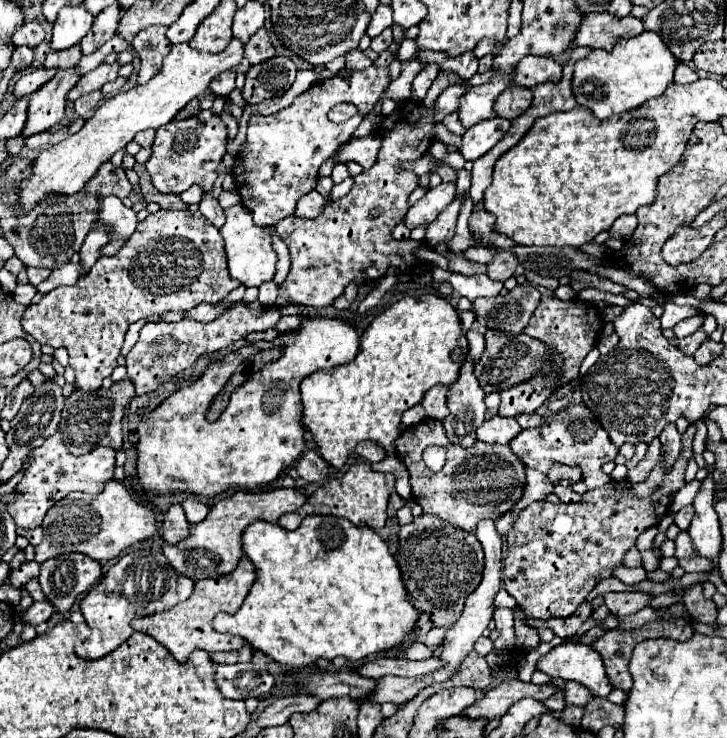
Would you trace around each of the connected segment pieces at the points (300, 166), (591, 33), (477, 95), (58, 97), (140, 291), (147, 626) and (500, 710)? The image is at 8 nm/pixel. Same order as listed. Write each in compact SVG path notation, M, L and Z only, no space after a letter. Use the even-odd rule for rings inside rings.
M375 67L363 71L341 71L339 75L313 83L305 93L295 97L293 105L273 115L253 113L247 125L247 141L241 153L235 157L233 177L235 187L243 199L243 205L253 213L253 221L259 227L271 227L277 221L295 213L297 201L315 189L319 167L351 139L363 117L377 103L379 95L389 87L391 77L387 67ZM339 103L357 105L359 113L345 123L331 123L327 113Z
M589 13L583 15L581 27L573 35L573 45L611 51L619 37L635 37L643 31L643 19L633 15L613 17L609 13Z
M499 77L499 79L493 79L485 85L471 87L467 93L463 93L459 99L459 111L457 111L463 127L469 129L483 119L495 117L493 103L495 103L497 95L501 91L505 91L509 85L511 85L509 77Z
M67 67L67 69L59 69L55 73L55 77L41 87L41 91L35 91L31 95L29 101L29 117L23 129L23 137L29 137L33 133L41 133L53 125L57 125L63 115L65 115L65 95L69 93L69 89L75 87L75 83L79 81L79 71L77 67Z
M161 208L137 225L137 231L117 255L99 257L89 273L75 285L61 285L47 293L39 303L29 305L23 313L23 329L39 343L41 335L45 335L45 343L53 349L61 345L67 347L69 365L75 371L75 383L79 389L97 391L101 381L117 367L123 337L131 323L163 311L187 311L202 303L217 304L239 285L241 283L229 275L223 237L215 225L211 225L199 211L191 213L189 209L169 211Z
M243 557L237 563L235 571L231 571L229 575L223 575L219 579L201 579L201 581L197 581L195 589L193 589L193 595L189 599L177 603L173 609L133 619L133 629L157 639L181 663L185 663L189 659L191 651L195 651L195 649L203 649L203 651L233 651L233 649L239 649L239 647L243 647L245 641L237 635L217 633L213 629L211 621L213 621L215 613L219 613L219 611L235 613L241 607L243 599L247 597L247 593L253 585L253 579L255 579L255 567L249 559Z
M505 679L497 687L489 689L471 707L467 707L463 715L465 717L469 715L469 719L499 719L519 699L533 697L537 701L545 701L553 693L555 689L551 685L533 685L533 683L523 683L519 679Z

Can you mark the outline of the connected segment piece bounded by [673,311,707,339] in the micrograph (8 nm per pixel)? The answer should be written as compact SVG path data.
M699 311L697 315L693 315L693 317L689 317L689 319L683 319L683 321L679 321L679 323L677 323L673 328L676 337L683 339L687 337L687 335L693 335L697 329L701 329L701 325L703 325L705 317L707 317L707 313Z

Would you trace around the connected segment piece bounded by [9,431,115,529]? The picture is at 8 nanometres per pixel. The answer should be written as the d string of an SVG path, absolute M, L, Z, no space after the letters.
M55 431L49 439L45 439L45 443L41 447L33 449L33 461L31 461L23 481L17 485L17 491L21 491L23 497L15 499L9 505L9 513L17 527L35 529L41 525L47 511L59 499L63 499L67 493L71 493L71 491L83 491L83 493L91 493L91 495L101 493L105 481L113 479L113 471L115 471L115 451L111 447L97 447L87 455L75 457L65 447L61 433Z

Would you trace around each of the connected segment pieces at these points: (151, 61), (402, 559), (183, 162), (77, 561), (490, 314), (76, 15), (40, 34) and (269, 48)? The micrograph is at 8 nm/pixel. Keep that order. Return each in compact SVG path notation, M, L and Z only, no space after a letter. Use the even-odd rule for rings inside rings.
M147 27L145 31L139 31L139 35L133 39L133 49L139 53L141 69L137 83L147 83L159 69L163 57L171 51L171 43L165 37L167 27Z
M419 515L409 525L403 525L399 529L399 541L397 543L399 543L399 551L397 551L395 559L399 563L401 577L403 577L403 583L407 587L407 595L409 595L413 607L419 613L427 613L433 627L449 629L459 619L461 609L465 605L465 599L469 597L469 593L475 591L477 583L481 581L483 551L481 551L479 539L475 537L475 533L453 527L435 515Z
M211 109L163 125L161 129L157 129L153 155L147 161L147 171L151 175L153 185L161 193L183 193L193 183L199 183L203 191L211 191L217 179L217 165L225 153L225 141L227 141L227 127L221 121L221 117Z
M65 553L41 563L39 583L45 599L61 613L67 613L75 599L89 591L101 577L101 565L89 555Z
M525 283L511 289L507 297L493 297L485 299L479 297L473 301L473 313L477 323L483 327L495 327L503 333L521 333L525 323L529 323L541 293L537 287Z
M83 5L63 7L57 15L57 21L53 23L51 49L61 51L77 45L91 29L91 23L93 23L93 15L89 15L89 11L85 11Z
M37 21L23 23L23 27L19 27L13 33L13 43L15 45L27 45L31 49L35 49L43 39L45 39L45 31L43 31L43 27Z
M261 27L261 31L257 31L257 35L253 35L253 39L249 39L245 57L249 59L251 65L255 65L255 63L265 61L265 59L269 59L273 55L275 55L275 49L273 49L273 45L269 41L269 35L267 35L265 27Z

